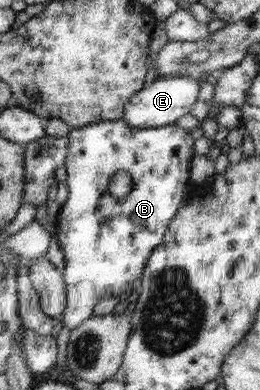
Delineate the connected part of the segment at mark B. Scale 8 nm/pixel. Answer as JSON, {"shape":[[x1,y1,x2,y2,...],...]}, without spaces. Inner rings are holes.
{"shape":[[124,120,102,121,82,128,73,128,67,136,69,140,69,155,64,168,67,178,68,197,61,205,54,224,54,237,64,250,66,268,65,283,68,293,68,309,62,316,63,325,70,331,78,328,84,320,92,317,93,308,102,298,102,290,122,292,132,286,144,274,148,266,148,258,156,246,164,241,164,235,169,231,170,222,182,202,188,184,188,168,194,156,192,144,194,138,178,125,171,124,158,128,131,127],[118,169,125,169,130,174,131,192,124,200,116,200,108,191,110,178]]}

